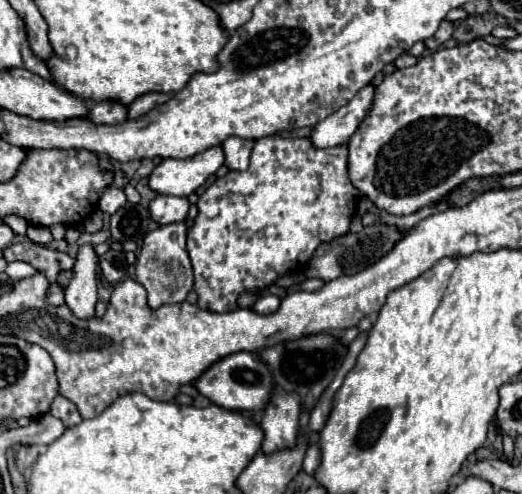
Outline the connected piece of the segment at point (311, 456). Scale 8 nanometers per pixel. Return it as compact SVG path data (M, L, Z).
M311 445L311 447L307 449L307 453L305 453L305 467L303 467L303 469L313 473L313 471L315 471L315 467L319 465L319 461L317 461L317 459L319 459L319 451L315 449L315 445Z

